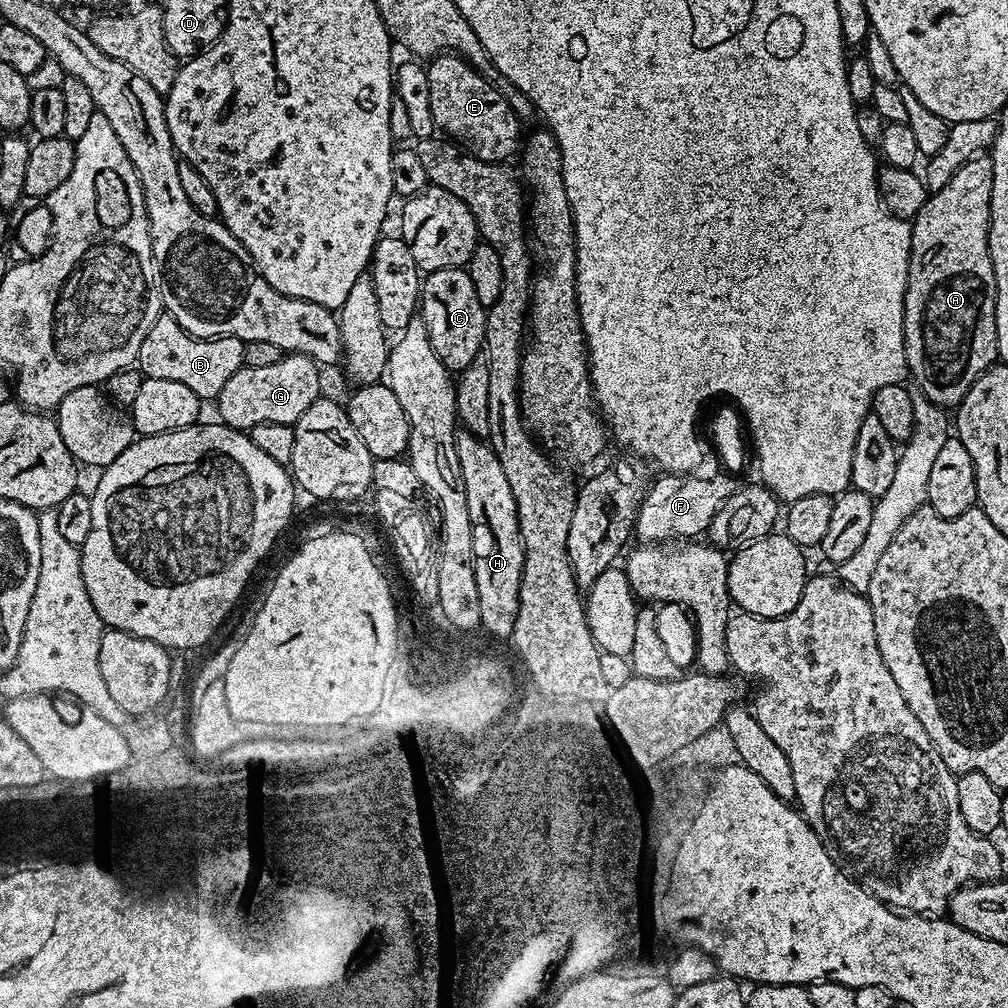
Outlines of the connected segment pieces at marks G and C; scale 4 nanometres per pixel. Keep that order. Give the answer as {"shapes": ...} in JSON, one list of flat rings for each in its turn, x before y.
{"shapes":[[[295,354,281,355,278,362,273,365,263,366,257,369,242,367,222,386,218,397,220,404,219,419,227,424,229,428,239,428,241,430,251,430,262,422,282,422,283,424,295,425,302,414,306,414,308,407,321,395,320,392,320,372,316,361,309,356,298,356]],[[464,268,450,270,434,270,423,277,420,290,418,314,426,322,426,334,430,334,430,346,434,346,434,354,450,370,459,370,470,366,476,356,481,355,484,347,484,317,486,309,478,302,478,294,474,290,474,282,470,282,470,274]]]}

